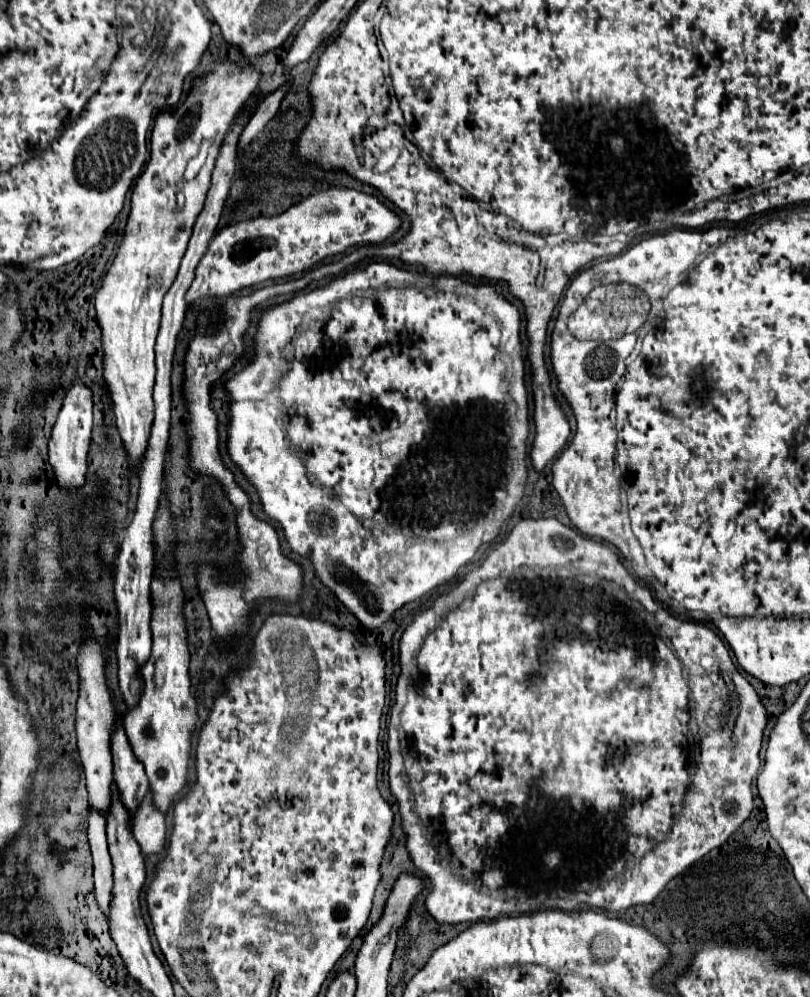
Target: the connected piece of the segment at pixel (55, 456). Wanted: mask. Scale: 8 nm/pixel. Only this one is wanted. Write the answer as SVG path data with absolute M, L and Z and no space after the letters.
M75 376L71 388L67 390L67 394L63 398L63 406L61 406L59 418L53 426L51 440L49 440L49 462L55 470L59 486L63 486L63 488L77 488L85 482L87 450L89 450L89 440L91 440L91 420L93 420L91 390L81 382L79 376Z

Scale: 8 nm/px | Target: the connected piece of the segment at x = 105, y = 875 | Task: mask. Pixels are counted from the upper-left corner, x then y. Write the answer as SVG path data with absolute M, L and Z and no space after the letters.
M89 810L89 844L95 862L95 900L105 916L111 912L113 898L113 864L105 838L105 818L93 810Z

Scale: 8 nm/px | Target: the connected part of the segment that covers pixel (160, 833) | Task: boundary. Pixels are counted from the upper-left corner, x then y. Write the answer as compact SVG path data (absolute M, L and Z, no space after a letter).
M151 794L145 796L145 800L141 802L141 806L135 814L133 836L145 856L159 854L165 848L165 842L167 842L165 816L153 806Z

